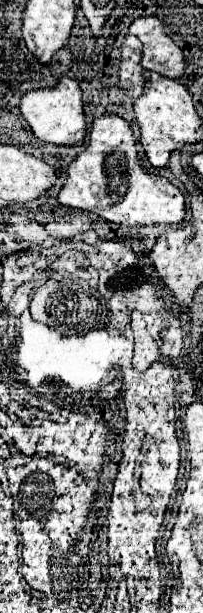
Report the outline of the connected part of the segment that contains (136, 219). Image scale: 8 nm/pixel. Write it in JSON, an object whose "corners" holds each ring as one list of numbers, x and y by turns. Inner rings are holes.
{"corners":[[102,116,90,128,86,150,70,164,68,180,58,194,62,206,92,212,106,222,124,226,180,224,186,216,182,192,154,172,146,172,136,154,136,140,126,120,118,116]]}

